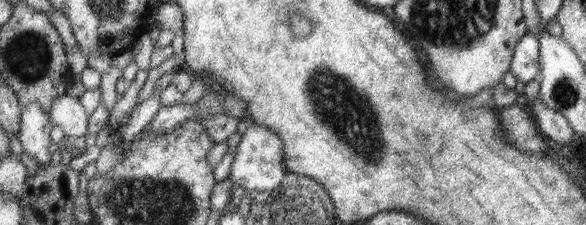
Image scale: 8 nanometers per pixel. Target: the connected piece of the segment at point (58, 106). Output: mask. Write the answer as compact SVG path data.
M69 94L59 95L51 107L51 121L61 127L64 135L83 137L87 135L87 121L90 114L85 111L79 98Z

